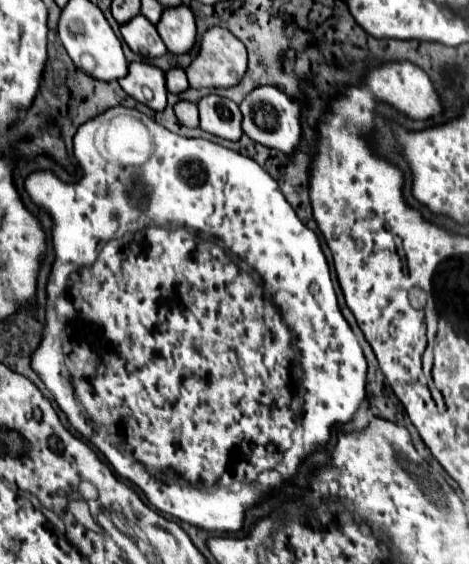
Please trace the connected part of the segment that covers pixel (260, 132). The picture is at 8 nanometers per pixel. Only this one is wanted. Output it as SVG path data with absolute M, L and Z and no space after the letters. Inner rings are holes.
M255 87L239 105L241 113L243 113L243 121L241 121L241 129L247 137L251 137L253 141L265 145L265 147L273 147L279 149L283 153L293 153L295 147L301 141L301 125L299 125L299 115L303 109L303 101L291 101L283 91L279 91L277 87Z

